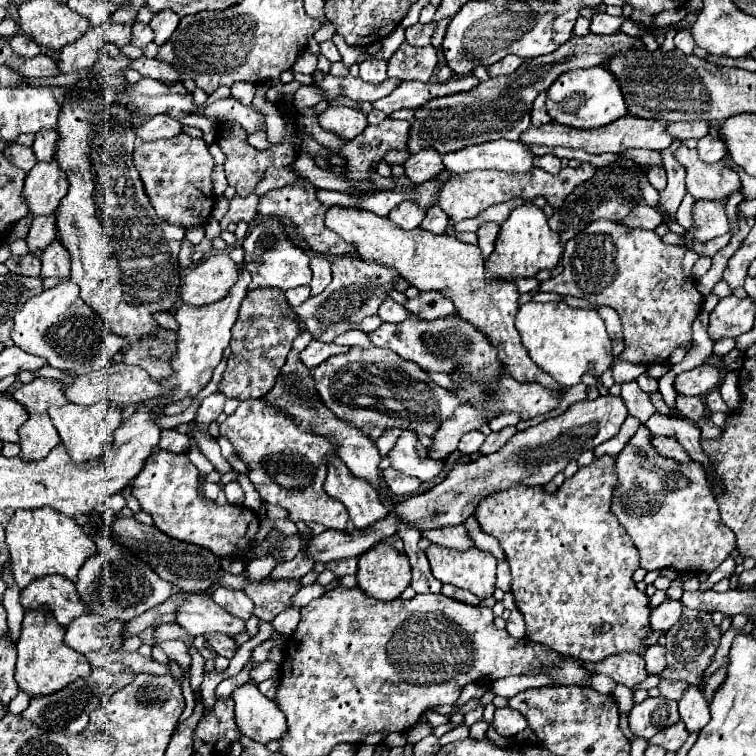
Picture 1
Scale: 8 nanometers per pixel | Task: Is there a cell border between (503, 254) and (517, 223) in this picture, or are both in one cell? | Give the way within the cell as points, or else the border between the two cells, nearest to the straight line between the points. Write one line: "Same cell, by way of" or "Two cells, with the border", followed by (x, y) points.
Same cell, by way of (512, 236)

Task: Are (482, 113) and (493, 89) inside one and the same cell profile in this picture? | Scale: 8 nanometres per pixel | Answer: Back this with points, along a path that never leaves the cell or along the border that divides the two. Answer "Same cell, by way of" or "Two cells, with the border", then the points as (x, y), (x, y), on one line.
Same cell, by way of (485, 101)

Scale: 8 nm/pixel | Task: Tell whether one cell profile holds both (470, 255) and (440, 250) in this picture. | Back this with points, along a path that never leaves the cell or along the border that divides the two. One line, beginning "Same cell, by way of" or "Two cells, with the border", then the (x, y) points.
Same cell, by way of (457, 258)

